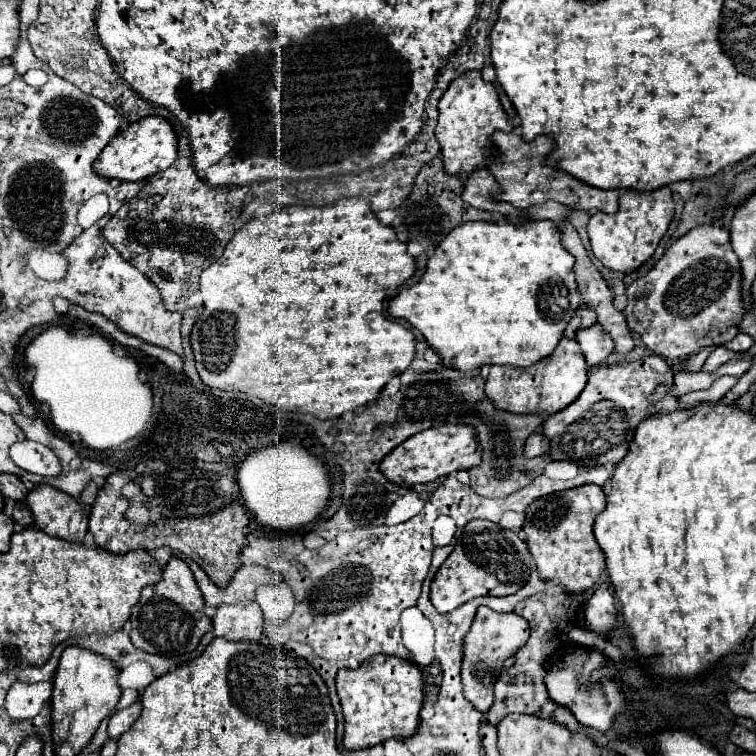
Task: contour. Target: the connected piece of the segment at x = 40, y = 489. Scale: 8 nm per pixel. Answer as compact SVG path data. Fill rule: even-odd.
M35 485L27 495L27 505L35 517L37 527L47 535L61 537L67 541L83 539L85 529L81 529L75 537L69 531L69 521L73 511L83 509L83 505L71 495L49 485Z

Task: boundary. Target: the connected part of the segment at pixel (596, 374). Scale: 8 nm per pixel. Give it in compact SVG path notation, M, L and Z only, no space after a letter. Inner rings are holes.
M649 355L633 363L593 367L581 397L559 413L547 417L541 425L543 435L551 441L549 449L555 449L551 451L551 457L573 461L579 469L621 463L623 455L629 451L637 425L643 419L655 413L673 413L677 409L677 399L673 399L673 395L665 395L667 399L661 399L661 403L651 401L653 391L661 383L671 387L673 371L667 361L657 355Z

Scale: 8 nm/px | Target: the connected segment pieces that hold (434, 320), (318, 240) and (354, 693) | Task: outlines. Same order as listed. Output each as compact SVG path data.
M469 221L461 227L453 227L453 231L441 239L427 261L423 277L415 285L401 289L389 301L389 313L407 319L419 329L447 367L459 371L471 371L485 363L527 367L553 353L553 347L563 337L565 325L581 305L573 263L573 255L561 245L557 225L549 221Z
M363 197L341 199L325 207L291 205L291 207L275 209L269 215L255 217L233 235L223 255L213 265L209 265L199 277L203 311L197 317L191 331L191 345L195 353L197 371L203 383L207 383L209 387L225 389L225 391L241 391L241 393L259 397L265 403L275 405L277 409L285 409L293 413L309 413L317 419L337 419L347 411L355 411L357 407L363 407L369 401L373 401L387 385L387 381L391 381L395 375L401 375L415 357L415 343L417 343L415 335L401 323L387 319L383 313L383 301L388 297L386 290L389 287L403 286L413 273L415 273L415 259L407 253L405 243L397 239L393 227L379 223L379 219L375 217L375 213L371 211L369 203Z
M377 655L359 665L359 669L339 669L337 693L345 715L345 749L367 749L385 739L405 739L419 729L419 711L423 703L423 673L407 659Z

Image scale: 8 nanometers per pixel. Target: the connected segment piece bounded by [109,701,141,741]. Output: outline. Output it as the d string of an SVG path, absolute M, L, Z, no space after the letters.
M139 701L133 703L133 705L129 705L127 709L115 711L111 715L111 721L109 721L109 737L113 741L117 741L123 735L123 731L127 731L135 723L135 719L139 717L139 713L141 713L141 703Z

